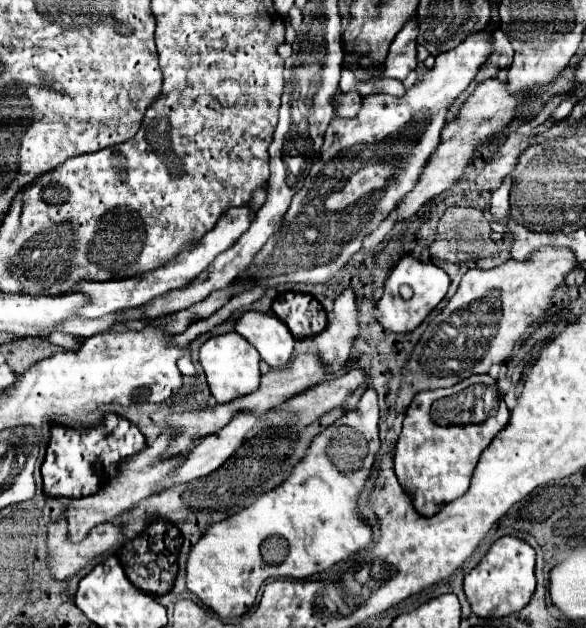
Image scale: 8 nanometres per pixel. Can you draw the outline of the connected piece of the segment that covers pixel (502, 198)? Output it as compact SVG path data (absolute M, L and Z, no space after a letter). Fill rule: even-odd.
M507 176L501 186L497 190L491 192L491 206L489 206L489 212L495 220L505 220L509 216L509 192L511 192L511 176Z

